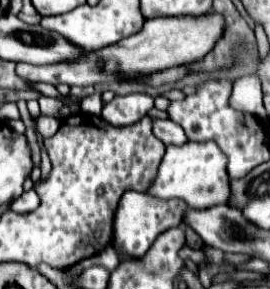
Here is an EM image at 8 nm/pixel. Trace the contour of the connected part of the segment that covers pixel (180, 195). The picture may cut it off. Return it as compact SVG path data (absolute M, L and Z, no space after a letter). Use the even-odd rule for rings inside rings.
M187 141L187 145L169 145L159 166L157 176L149 189L145 191L151 197L159 199L181 199L191 209L207 209L211 205L227 203L229 193L229 177L225 169L225 157L219 153L215 143L195 143Z

